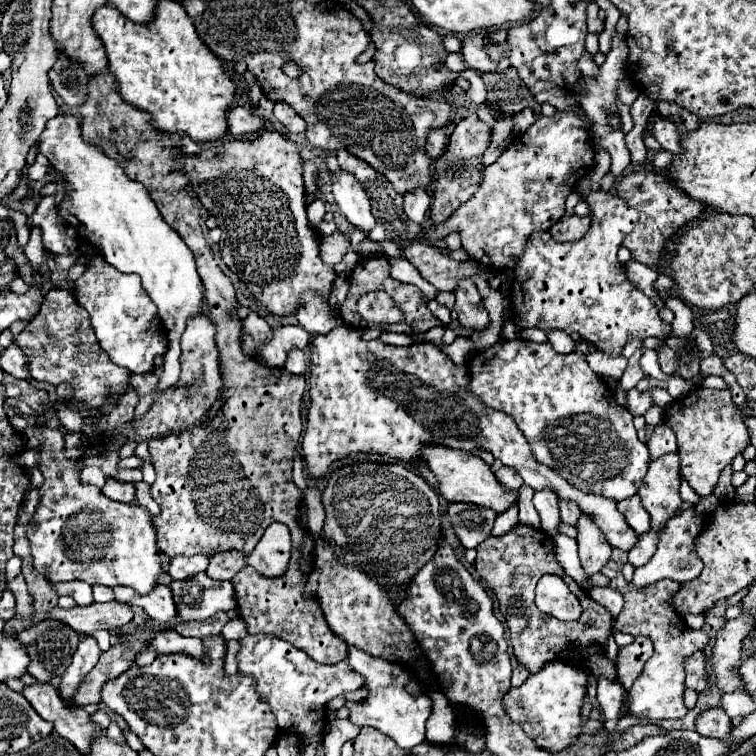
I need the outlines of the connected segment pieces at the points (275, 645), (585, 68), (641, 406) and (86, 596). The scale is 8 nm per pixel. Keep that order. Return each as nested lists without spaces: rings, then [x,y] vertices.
[[[248,634],[240,640],[240,644],[242,650],[238,654],[238,672],[256,678],[256,690],[262,700],[272,706],[280,730],[288,734],[300,734],[306,740],[314,740],[324,730],[324,710],[332,698],[360,690],[366,682],[366,678],[362,678],[358,672],[350,670],[346,660],[338,664],[318,664],[308,658],[302,650],[294,648],[290,642],[274,638],[270,634]]]
[[[586,52],[582,58],[580,58],[580,62],[578,62],[578,66],[580,66],[580,70],[582,70],[582,74],[584,76],[590,76],[590,78],[596,78],[598,74],[600,74],[600,68],[596,66],[596,62],[592,60],[592,56]]]
[[[638,390],[628,392],[628,410],[632,414],[644,414],[652,406],[654,406],[654,400],[650,398],[648,392],[638,392]]]
[[[58,582],[54,584],[54,590],[58,596],[72,596],[78,606],[92,604],[92,586],[86,582]]]

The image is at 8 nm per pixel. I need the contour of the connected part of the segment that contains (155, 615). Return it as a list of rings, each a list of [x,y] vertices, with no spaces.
[[[158,584],[154,586],[154,590],[150,590],[150,594],[138,594],[136,590],[130,590],[126,586],[116,586],[114,594],[116,594],[116,600],[120,602],[132,602],[136,606],[142,606],[144,612],[158,624],[170,624],[178,618],[172,592],[168,586]]]

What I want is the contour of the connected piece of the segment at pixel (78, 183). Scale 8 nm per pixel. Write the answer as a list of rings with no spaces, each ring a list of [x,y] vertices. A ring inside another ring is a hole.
[[[54,116],[38,138],[38,152],[44,154],[50,160],[50,166],[56,172],[62,172],[68,182],[68,194],[60,202],[58,214],[74,226],[86,242],[98,248],[110,266],[124,274],[138,274],[150,300],[158,306],[170,348],[164,358],[164,371],[157,389],[141,399],[135,408],[134,419],[139,420],[164,390],[179,381],[182,332],[186,320],[202,310],[204,286],[196,272],[196,260],[182,238],[164,222],[148,190],[140,182],[130,180],[122,166],[108,158],[100,146],[82,140],[82,128],[76,116]]]

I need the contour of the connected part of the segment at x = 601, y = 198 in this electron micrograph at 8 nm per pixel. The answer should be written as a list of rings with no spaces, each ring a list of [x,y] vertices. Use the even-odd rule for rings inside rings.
[[[596,142],[594,150],[594,164],[588,174],[592,192],[586,198],[592,218],[590,230],[578,242],[564,244],[556,242],[548,232],[532,234],[514,270],[510,302],[514,322],[520,328],[576,332],[598,350],[618,356],[626,342],[648,336],[670,336],[672,326],[660,320],[656,302],[626,278],[624,266],[616,258],[622,240],[638,222],[638,212],[616,194],[600,190],[600,180],[610,168],[610,156]]]

